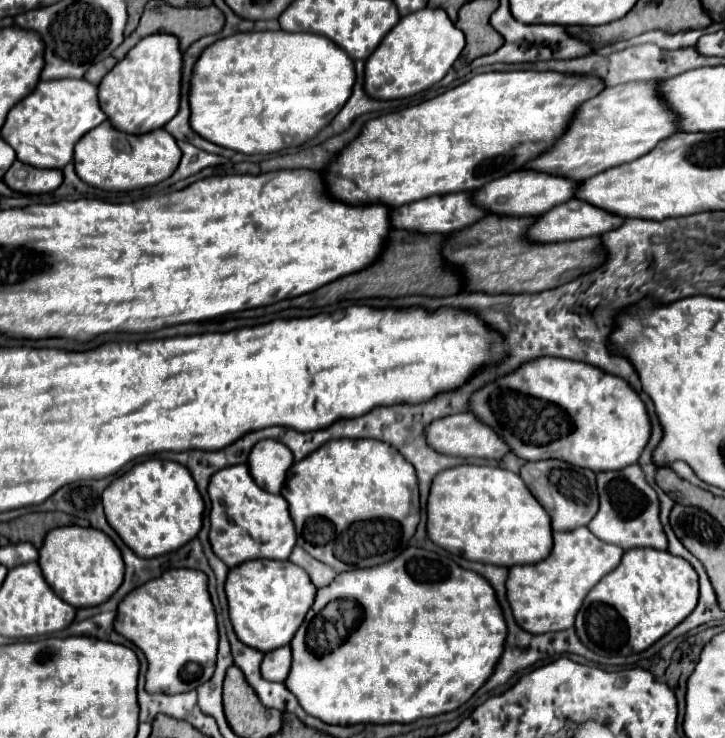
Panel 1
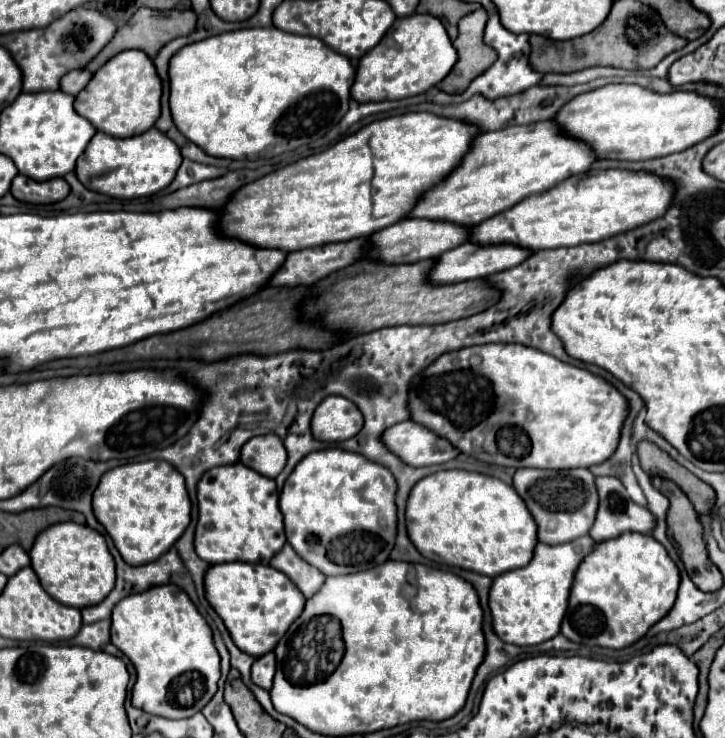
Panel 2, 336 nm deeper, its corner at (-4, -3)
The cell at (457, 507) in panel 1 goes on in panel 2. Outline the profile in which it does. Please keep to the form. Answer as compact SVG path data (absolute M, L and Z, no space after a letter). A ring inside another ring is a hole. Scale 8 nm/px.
M462 469L438 471L414 485L406 501L406 531L426 559L488 577L522 567L538 543L534 519L510 485Z

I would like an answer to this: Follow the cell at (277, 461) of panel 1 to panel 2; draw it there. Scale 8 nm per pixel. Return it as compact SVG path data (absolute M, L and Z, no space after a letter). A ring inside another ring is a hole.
M258 435L248 439L240 451L240 463L254 469L260 475L274 479L286 465L286 449L278 435Z

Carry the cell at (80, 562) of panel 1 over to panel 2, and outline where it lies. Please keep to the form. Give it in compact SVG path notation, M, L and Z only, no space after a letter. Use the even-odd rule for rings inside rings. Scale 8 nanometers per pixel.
M66 521L46 527L38 533L34 547L30 549L30 561L48 595L78 609L98 605L114 587L114 559L106 539L88 525Z

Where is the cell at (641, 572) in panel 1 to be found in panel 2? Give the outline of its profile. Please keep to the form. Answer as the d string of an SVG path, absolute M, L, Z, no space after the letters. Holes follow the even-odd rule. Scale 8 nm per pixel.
M622 533L614 539L594 543L594 549L574 573L562 635L574 643L624 649L644 637L670 611L678 579L678 567L668 557L664 545L650 535Z

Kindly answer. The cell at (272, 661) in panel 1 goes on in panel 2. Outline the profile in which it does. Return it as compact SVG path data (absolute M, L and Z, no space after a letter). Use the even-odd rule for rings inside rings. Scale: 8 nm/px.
M266 653L262 657L258 657L254 661L252 667L252 681L262 687L262 689L270 689L272 687L272 679L274 679L274 671L276 671L276 659L272 653Z

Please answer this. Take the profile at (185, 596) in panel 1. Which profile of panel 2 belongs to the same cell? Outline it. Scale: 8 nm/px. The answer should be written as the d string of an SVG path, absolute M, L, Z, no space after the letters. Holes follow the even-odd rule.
M158 585L118 601L112 611L110 641L132 661L138 673L132 687L132 707L164 719L188 719L214 697L220 679L220 655L208 623L180 587Z

